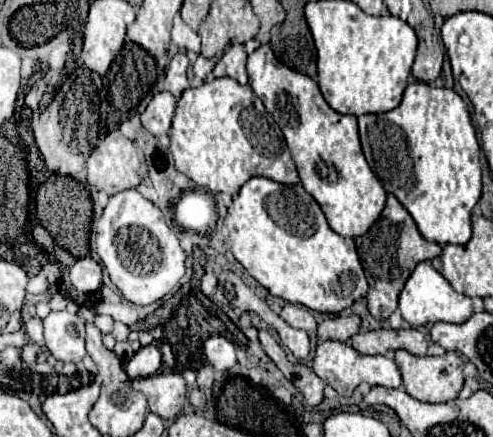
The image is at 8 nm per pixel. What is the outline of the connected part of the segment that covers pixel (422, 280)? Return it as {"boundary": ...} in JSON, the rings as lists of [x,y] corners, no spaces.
{"boundary":[[[421,262],[411,278],[407,280],[405,288],[401,290],[399,296],[399,310],[405,318],[405,322],[409,322],[413,328],[423,326],[427,322],[435,324],[435,322],[449,322],[449,324],[463,324],[465,320],[471,318],[473,308],[471,308],[471,298],[465,294],[457,294],[453,290],[453,286],[431,266],[431,262]]]}

